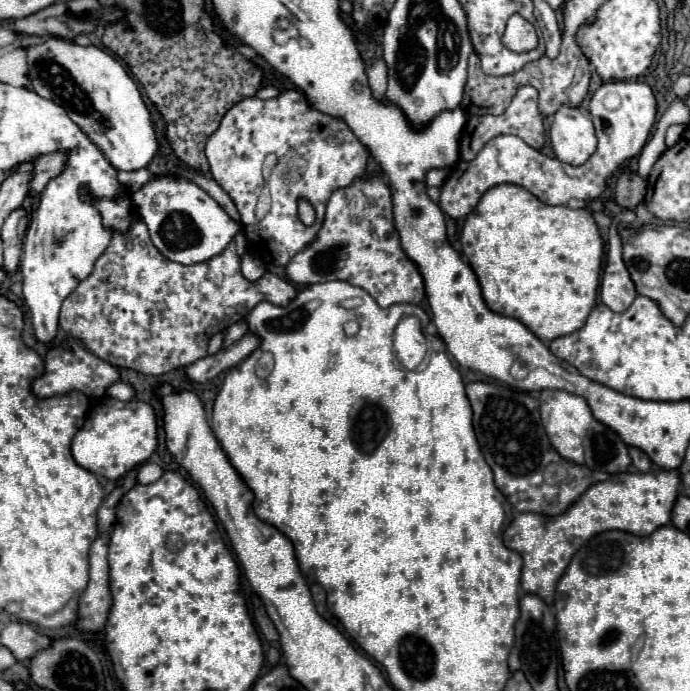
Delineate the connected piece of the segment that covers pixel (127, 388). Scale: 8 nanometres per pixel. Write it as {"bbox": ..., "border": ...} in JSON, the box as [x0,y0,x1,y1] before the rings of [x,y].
{"bbox":[108,383,136,401],"border":[[[114,383],[108,389],[108,395],[114,397],[114,399],[120,399],[120,401],[130,401],[136,395],[136,391],[134,391],[134,387],[130,383]]]}

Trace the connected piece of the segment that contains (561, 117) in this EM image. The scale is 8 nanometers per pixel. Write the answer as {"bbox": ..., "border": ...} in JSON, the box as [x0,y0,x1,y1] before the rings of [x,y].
{"bbox":[550,105,598,165],"border":[[[568,105],[556,111],[550,127],[550,139],[556,157],[568,165],[586,163],[598,145],[592,119],[584,111]]]}

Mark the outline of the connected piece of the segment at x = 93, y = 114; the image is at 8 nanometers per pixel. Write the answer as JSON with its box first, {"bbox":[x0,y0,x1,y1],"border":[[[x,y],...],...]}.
{"bbox":[26,39,160,171],"border":[[[46,39],[26,49],[28,77],[40,97],[60,103],[68,117],[86,133],[86,137],[104,153],[118,171],[146,167],[160,149],[152,115],[138,91],[134,79],[118,59],[98,47],[80,47],[64,39]]]}

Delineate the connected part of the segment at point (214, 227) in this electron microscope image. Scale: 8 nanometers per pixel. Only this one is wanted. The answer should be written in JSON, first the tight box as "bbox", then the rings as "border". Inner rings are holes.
{"bbox":[132,177,242,265],"border":[[[156,177],[132,195],[132,203],[136,205],[142,221],[148,225],[156,249],[170,261],[182,265],[202,263],[214,255],[220,255],[228,247],[228,243],[242,231],[242,225],[234,221],[204,189],[200,189],[190,179]],[[156,195],[166,197],[166,207],[162,211],[158,211],[154,205]]]}

